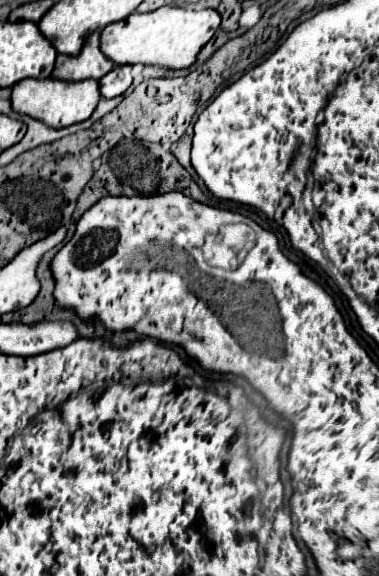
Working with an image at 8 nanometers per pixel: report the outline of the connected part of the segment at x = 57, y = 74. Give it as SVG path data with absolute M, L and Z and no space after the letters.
M95 31L85 39L79 55L57 55L53 77L63 81L81 81L81 79L101 79L115 65L99 49L101 33Z

